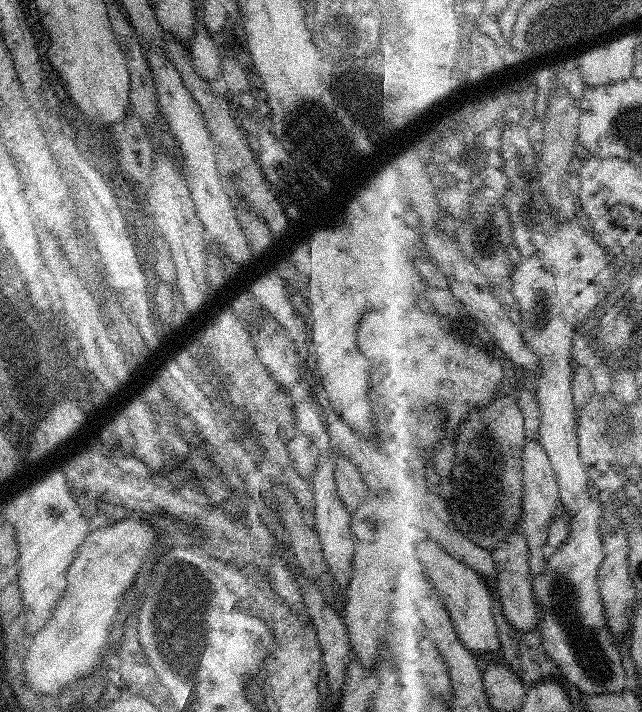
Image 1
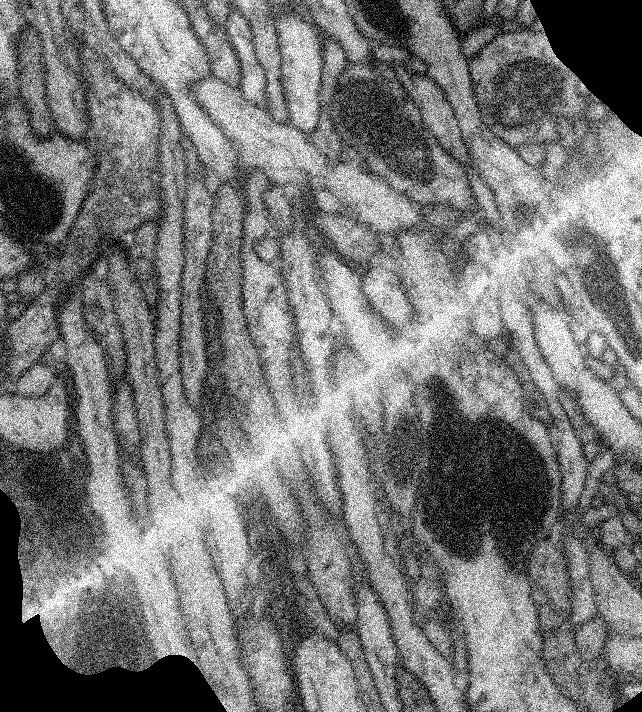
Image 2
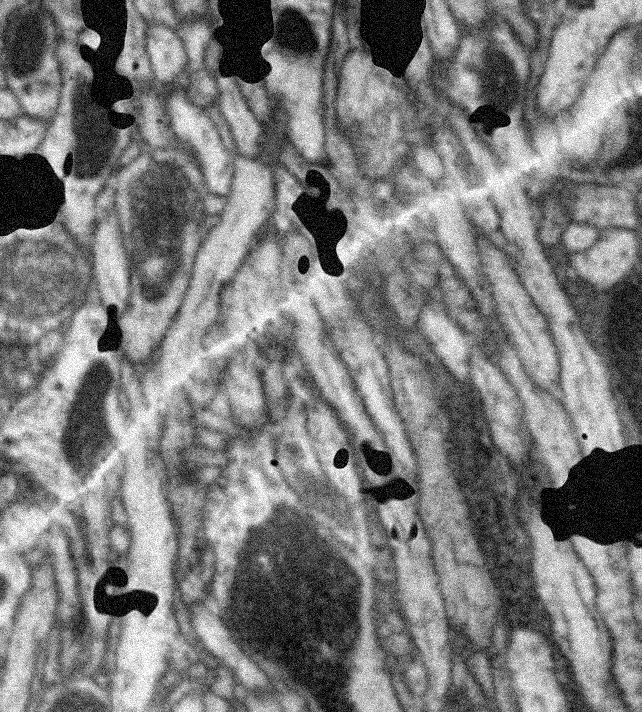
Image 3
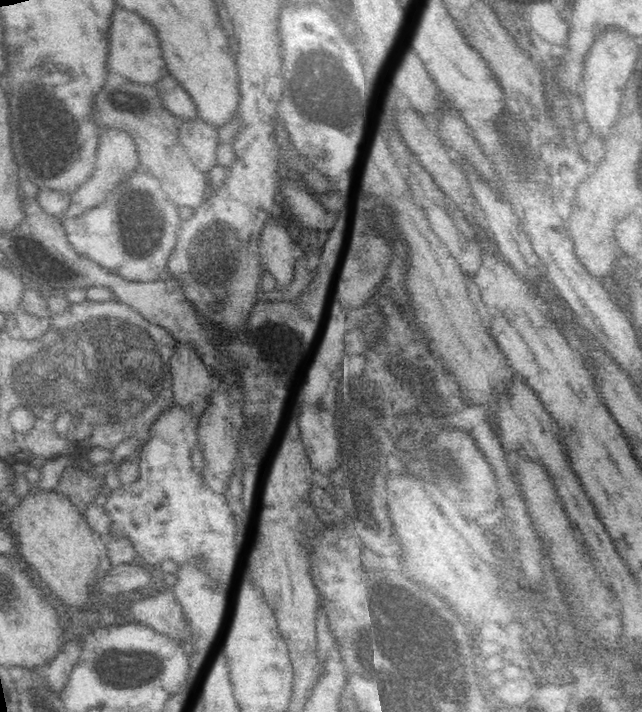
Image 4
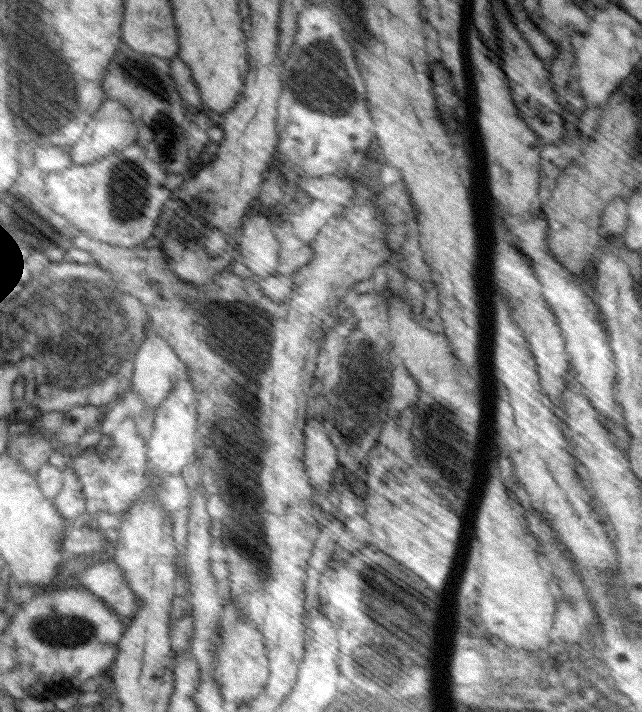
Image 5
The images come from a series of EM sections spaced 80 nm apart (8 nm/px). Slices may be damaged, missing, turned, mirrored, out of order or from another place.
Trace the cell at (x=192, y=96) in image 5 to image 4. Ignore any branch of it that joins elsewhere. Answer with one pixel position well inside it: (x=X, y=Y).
(x=175, y=100)

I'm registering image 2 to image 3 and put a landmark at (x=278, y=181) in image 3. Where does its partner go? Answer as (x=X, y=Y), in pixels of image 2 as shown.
(x=262, y=159)

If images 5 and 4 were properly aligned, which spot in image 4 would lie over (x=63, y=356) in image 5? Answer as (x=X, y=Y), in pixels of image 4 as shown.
(x=101, y=396)

